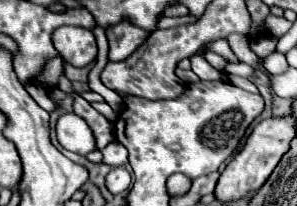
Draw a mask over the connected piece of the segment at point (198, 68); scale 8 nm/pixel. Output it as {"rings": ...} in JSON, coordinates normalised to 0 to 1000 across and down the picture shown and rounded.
{"rings":[[[677,233],[663,262],[640,282],[643,340],[650,340],[677,388],[737,388],[737,379],[744,379],[744,350],[724,340],[724,330],[684,282],[684,252],[697,252],[697,233]]]}

